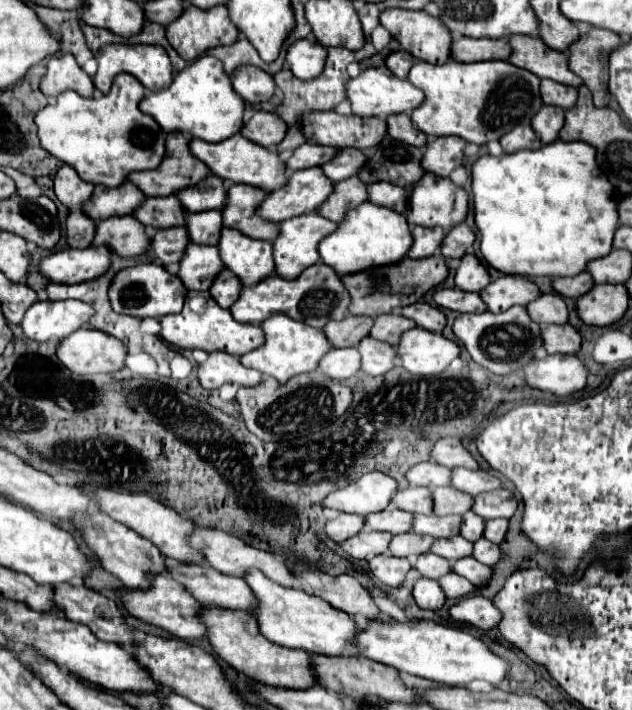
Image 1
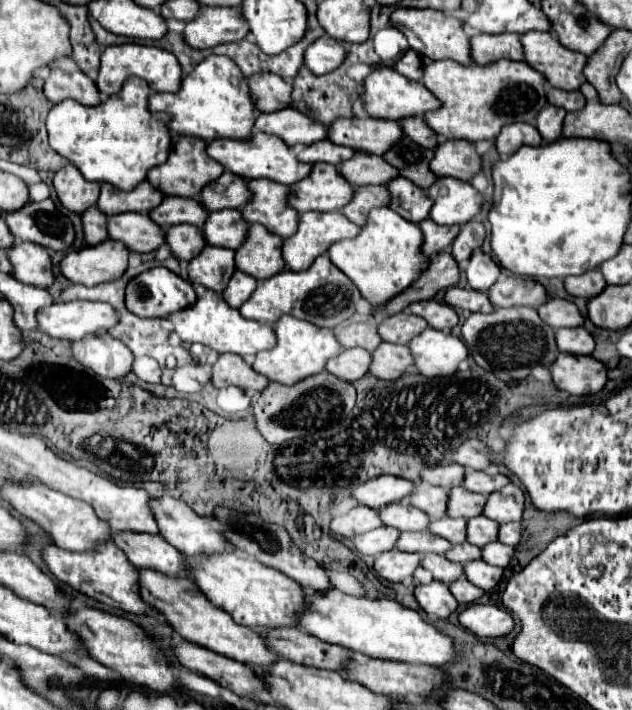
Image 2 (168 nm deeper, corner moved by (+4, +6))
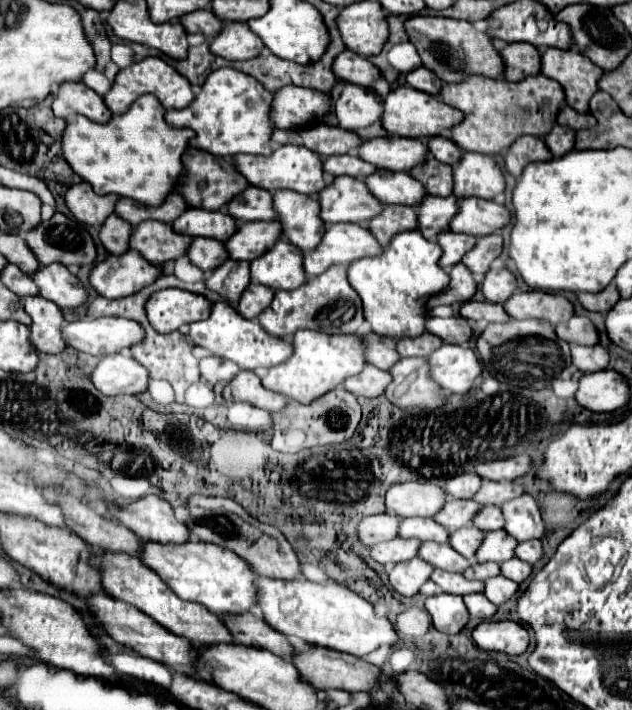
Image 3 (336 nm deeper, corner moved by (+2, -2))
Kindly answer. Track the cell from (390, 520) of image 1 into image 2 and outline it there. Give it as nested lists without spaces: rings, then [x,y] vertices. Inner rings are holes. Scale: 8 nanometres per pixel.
[[[390,503],[380,509],[380,519],[384,525],[396,527],[400,531],[424,531],[428,529],[428,515],[406,503]]]

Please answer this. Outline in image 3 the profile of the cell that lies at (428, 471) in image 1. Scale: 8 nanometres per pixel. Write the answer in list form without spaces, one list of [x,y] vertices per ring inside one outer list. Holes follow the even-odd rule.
[[[460,473],[460,475],[452,477],[452,479],[448,479],[444,489],[454,499],[472,499],[472,495],[476,495],[480,485],[482,485],[480,475],[476,475],[476,473]]]

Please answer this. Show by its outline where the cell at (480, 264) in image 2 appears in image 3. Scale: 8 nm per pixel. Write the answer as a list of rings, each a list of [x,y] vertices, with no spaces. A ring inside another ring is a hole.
[[[490,269],[484,277],[482,291],[490,303],[504,303],[518,289],[516,277],[508,269]]]

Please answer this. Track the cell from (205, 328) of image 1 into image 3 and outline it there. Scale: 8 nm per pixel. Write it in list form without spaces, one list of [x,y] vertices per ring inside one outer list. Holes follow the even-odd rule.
[[[222,301],[212,305],[212,313],[210,313],[208,319],[196,321],[196,323],[190,325],[190,339],[192,339],[194,345],[200,345],[200,347],[208,349],[212,355],[234,361],[240,369],[255,370],[255,373],[261,379],[270,367],[274,367],[278,363],[284,363],[294,351],[290,341],[268,335],[260,327],[260,323],[244,319],[242,315],[238,315],[238,311],[234,307],[230,307],[228,303],[222,303]]]

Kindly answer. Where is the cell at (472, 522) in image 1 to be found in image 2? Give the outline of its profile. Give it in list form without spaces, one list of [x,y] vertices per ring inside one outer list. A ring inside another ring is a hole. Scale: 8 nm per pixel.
[[[478,515],[478,517],[470,517],[468,519],[468,543],[476,545],[476,547],[484,547],[490,541],[496,541],[498,535],[498,523]]]

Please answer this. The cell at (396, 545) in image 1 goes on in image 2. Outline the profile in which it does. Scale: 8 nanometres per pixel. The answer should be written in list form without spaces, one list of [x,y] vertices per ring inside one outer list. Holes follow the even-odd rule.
[[[418,531],[418,533],[402,533],[400,539],[396,541],[398,551],[408,551],[408,553],[446,553],[452,547],[450,541],[432,535],[428,531]]]

